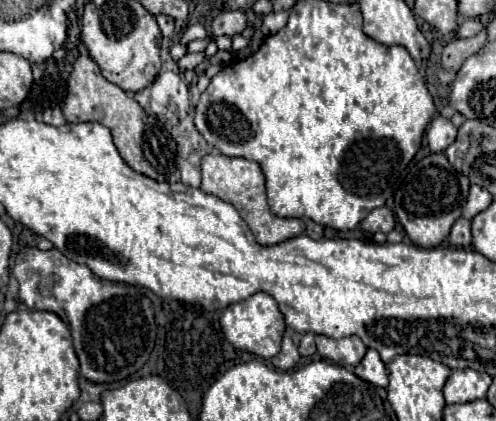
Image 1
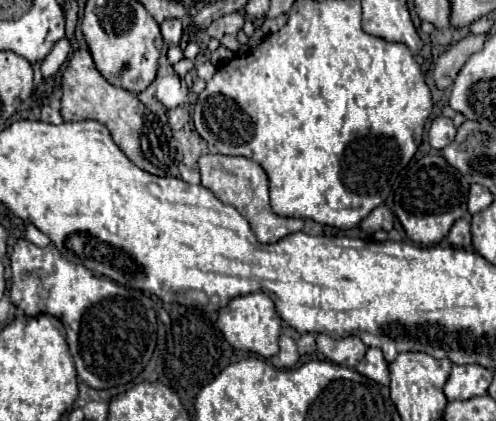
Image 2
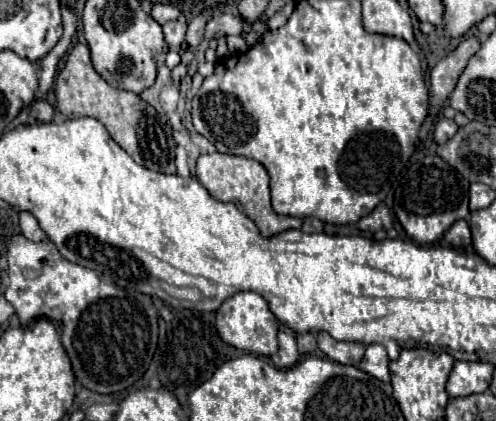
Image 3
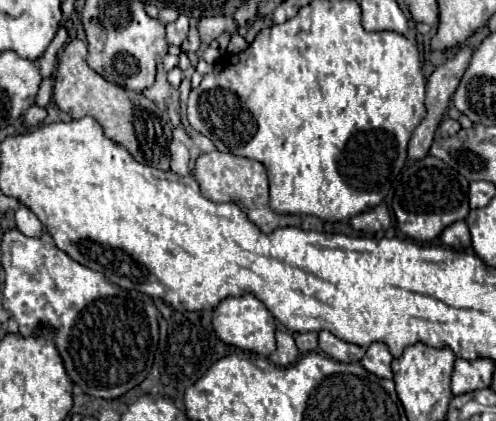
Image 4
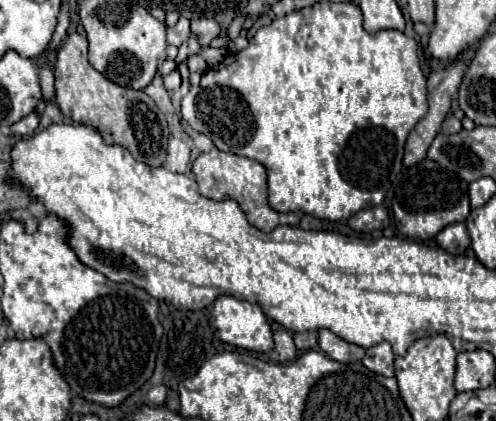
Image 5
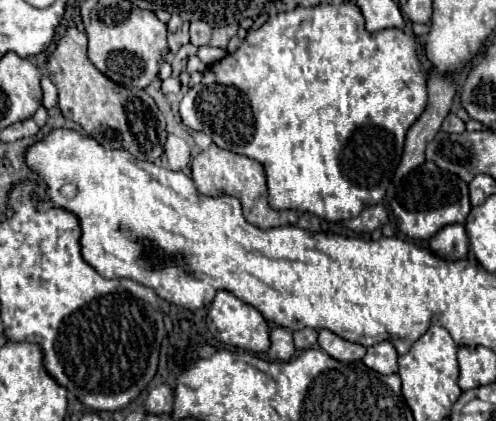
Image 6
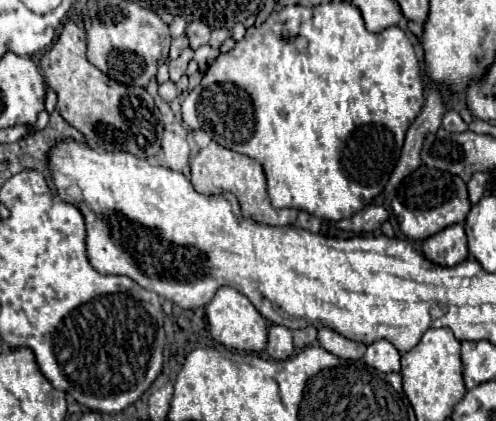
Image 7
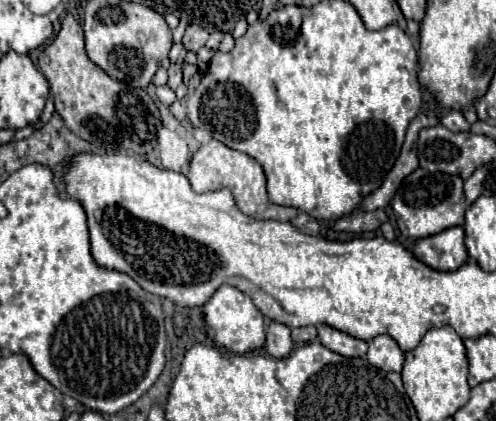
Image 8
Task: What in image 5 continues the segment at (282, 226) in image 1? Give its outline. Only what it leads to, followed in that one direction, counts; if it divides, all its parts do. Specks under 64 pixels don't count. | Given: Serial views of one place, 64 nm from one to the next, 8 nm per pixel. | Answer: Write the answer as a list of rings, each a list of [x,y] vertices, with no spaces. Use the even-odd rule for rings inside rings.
[[[212,148],[206,154],[200,154],[192,164],[192,174],[198,182],[200,194],[212,200],[226,200],[232,198],[240,204],[242,212],[246,214],[248,222],[262,232],[270,232],[272,228],[280,224],[298,224],[300,218],[296,214],[280,214],[270,208],[268,204],[268,186],[266,186],[266,168],[250,158],[236,156],[230,152],[220,152],[218,148]]]

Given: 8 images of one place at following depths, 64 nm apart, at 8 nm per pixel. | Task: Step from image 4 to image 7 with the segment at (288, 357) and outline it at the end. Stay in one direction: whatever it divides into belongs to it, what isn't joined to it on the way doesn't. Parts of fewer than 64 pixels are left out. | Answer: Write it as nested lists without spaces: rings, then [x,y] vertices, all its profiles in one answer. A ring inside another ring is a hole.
[[[270,326],[268,330],[268,348],[266,352],[270,354],[270,358],[274,360],[286,360],[288,356],[292,356],[294,346],[292,346],[292,332],[286,326]]]

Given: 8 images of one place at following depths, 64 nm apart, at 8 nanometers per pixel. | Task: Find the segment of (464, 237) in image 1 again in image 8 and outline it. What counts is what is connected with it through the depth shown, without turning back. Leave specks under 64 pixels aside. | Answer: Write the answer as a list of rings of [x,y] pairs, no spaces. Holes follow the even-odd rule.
[[[454,226],[440,234],[420,238],[412,246],[412,254],[438,272],[458,270],[468,260],[464,230],[460,226]]]

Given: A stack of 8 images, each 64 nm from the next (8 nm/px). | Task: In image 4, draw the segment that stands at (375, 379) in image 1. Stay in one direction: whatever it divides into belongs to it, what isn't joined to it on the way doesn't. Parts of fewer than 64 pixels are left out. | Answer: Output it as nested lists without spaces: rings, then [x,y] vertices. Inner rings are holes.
[[[382,342],[370,344],[366,350],[366,356],[362,358],[362,366],[380,378],[392,378],[390,362],[392,362],[392,354],[390,354],[388,346]]]

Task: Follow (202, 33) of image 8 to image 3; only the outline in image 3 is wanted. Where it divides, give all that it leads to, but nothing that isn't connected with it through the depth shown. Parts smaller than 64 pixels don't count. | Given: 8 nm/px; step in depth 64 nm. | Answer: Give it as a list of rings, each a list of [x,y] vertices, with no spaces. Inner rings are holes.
[[[222,12],[206,22],[204,38],[212,40],[212,38],[222,38],[222,36],[240,34],[240,32],[242,32],[242,18],[234,12]]]

